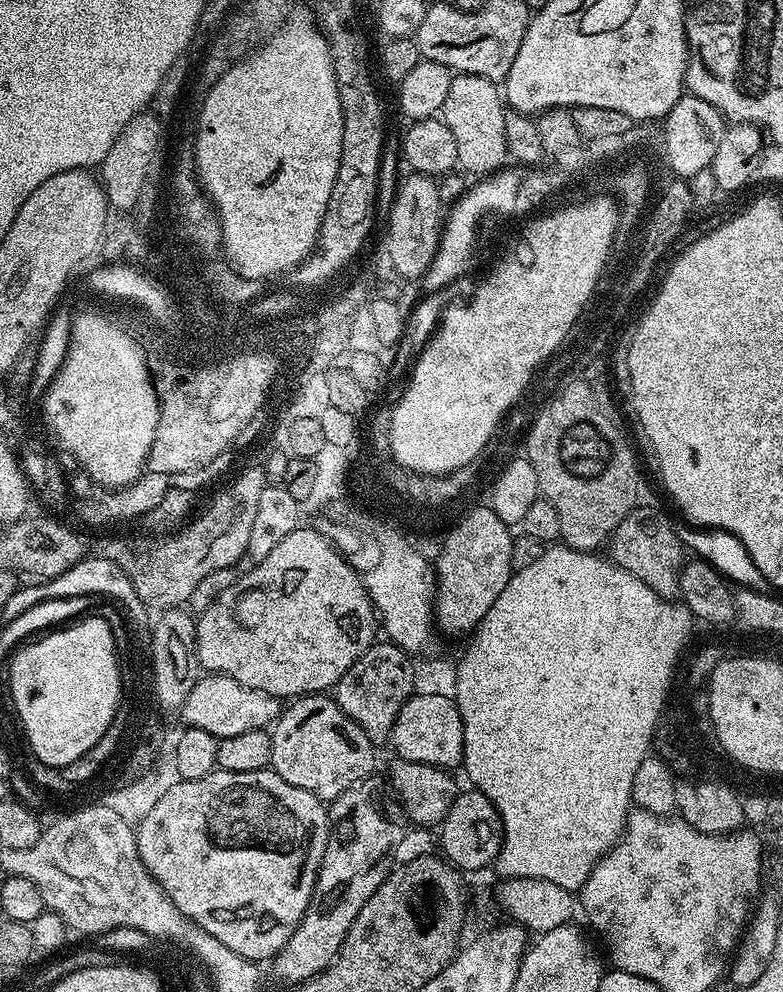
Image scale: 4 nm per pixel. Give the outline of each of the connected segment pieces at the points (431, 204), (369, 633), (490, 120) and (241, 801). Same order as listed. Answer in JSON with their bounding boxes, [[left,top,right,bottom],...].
[[386,174,446,281],[194,526,378,698],[442,75,509,176],[135,768,328,962]]

